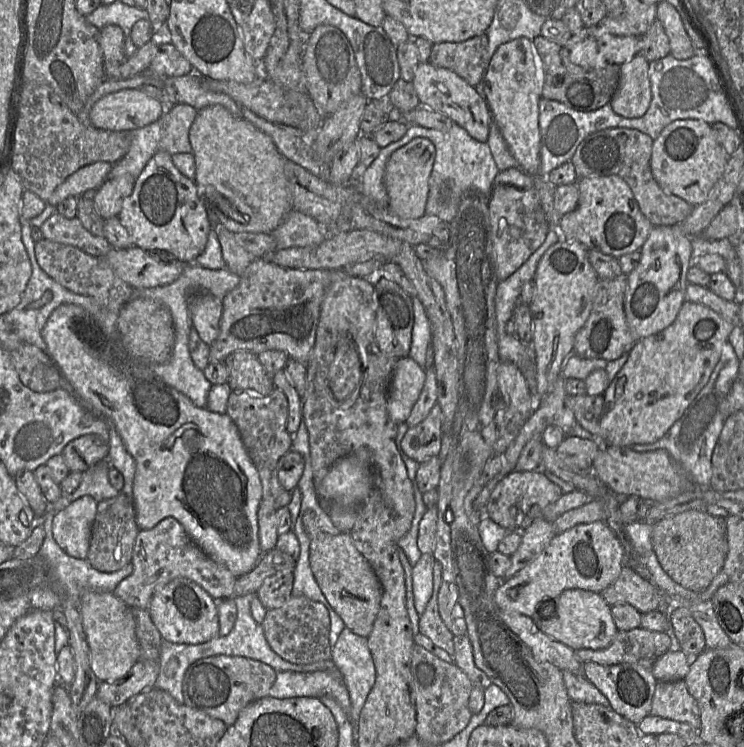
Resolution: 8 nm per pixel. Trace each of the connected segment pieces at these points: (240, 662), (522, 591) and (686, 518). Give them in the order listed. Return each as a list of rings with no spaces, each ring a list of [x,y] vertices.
[[[218,655],[200,659],[186,670],[182,691],[184,704],[199,710],[208,716],[223,721],[226,727],[232,726],[240,712],[250,703],[269,696],[269,691],[276,679],[276,671],[267,664],[243,657]]]
[[[604,521],[578,524],[560,534],[557,534],[548,546],[528,565],[514,576],[503,579],[495,591],[494,599],[501,611],[515,611],[533,618],[537,607],[540,610],[543,601],[557,600],[559,595],[573,588],[580,588],[601,593],[610,586],[619,576],[625,565],[625,550],[615,533]]]
[[[687,511],[665,517],[653,524],[651,544],[661,568],[673,581],[685,589],[701,592],[722,572],[728,553],[725,517],[711,516],[705,511]]]

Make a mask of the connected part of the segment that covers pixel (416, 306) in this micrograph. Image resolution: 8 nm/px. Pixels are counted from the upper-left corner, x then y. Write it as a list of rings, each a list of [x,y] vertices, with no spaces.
[[[417,296],[413,298],[414,324],[409,357],[423,368],[433,367],[430,324],[425,309]]]

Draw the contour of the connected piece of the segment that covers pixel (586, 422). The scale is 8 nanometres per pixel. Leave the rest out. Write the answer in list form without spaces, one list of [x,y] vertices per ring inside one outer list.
[[[568,395],[566,406],[574,413],[576,422],[601,443],[600,420],[603,412],[603,395]]]

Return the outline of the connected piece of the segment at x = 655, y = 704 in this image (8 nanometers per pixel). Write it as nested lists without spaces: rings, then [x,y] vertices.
[[[658,681],[651,702],[650,714],[686,723],[696,730],[701,726],[698,707],[685,681]]]

